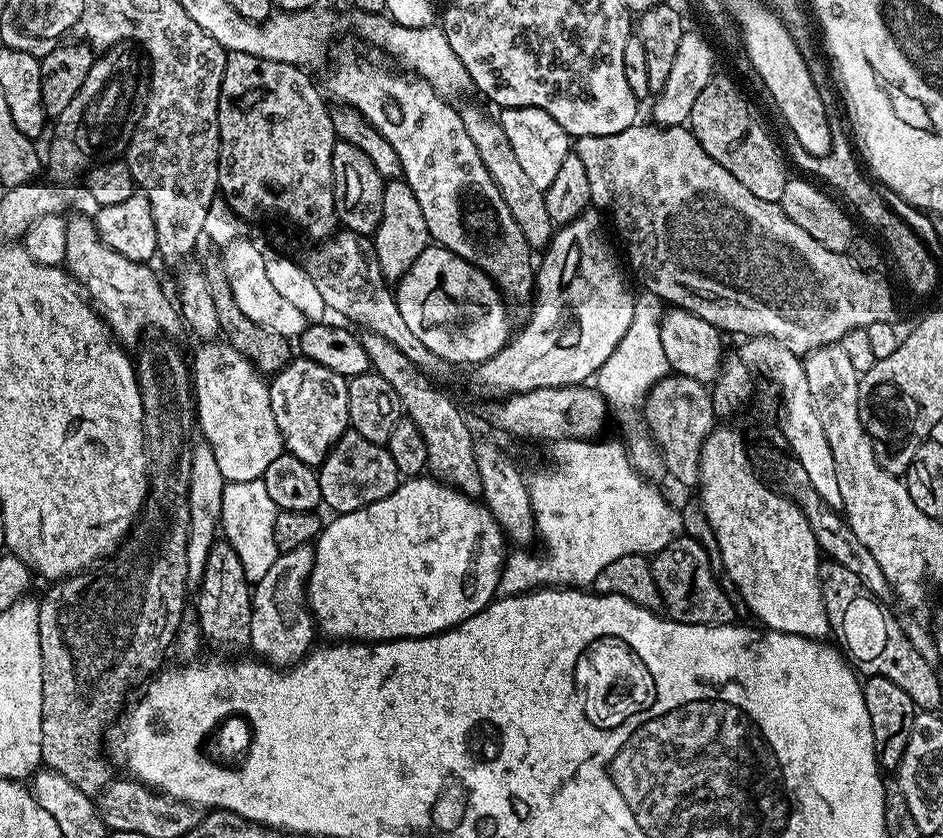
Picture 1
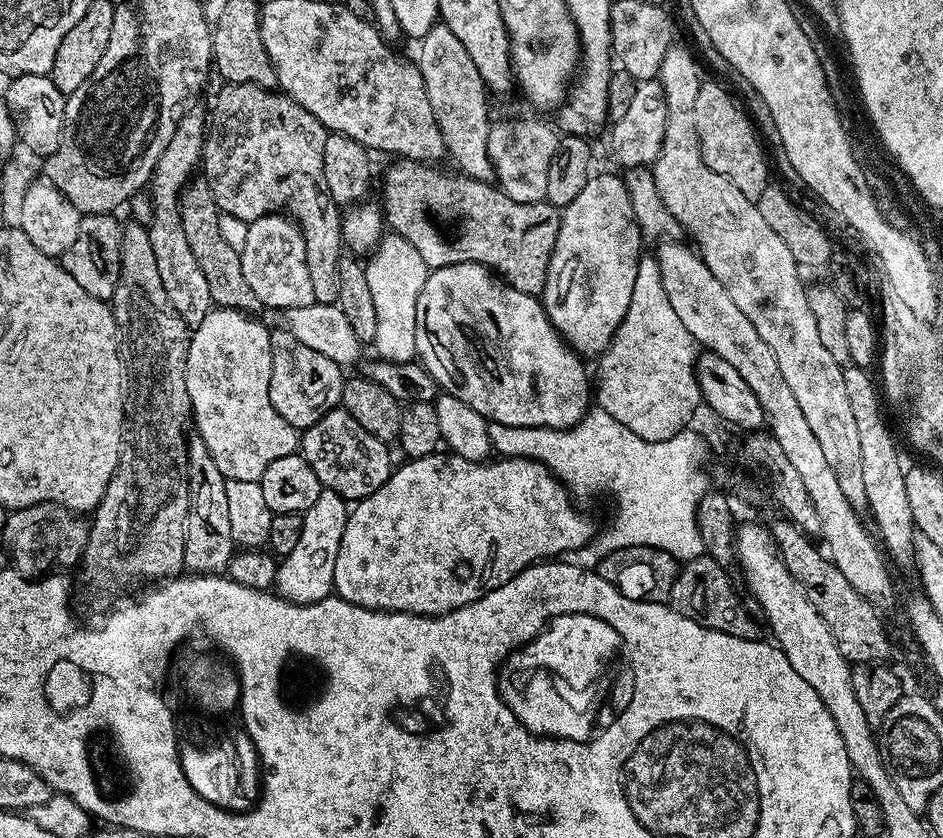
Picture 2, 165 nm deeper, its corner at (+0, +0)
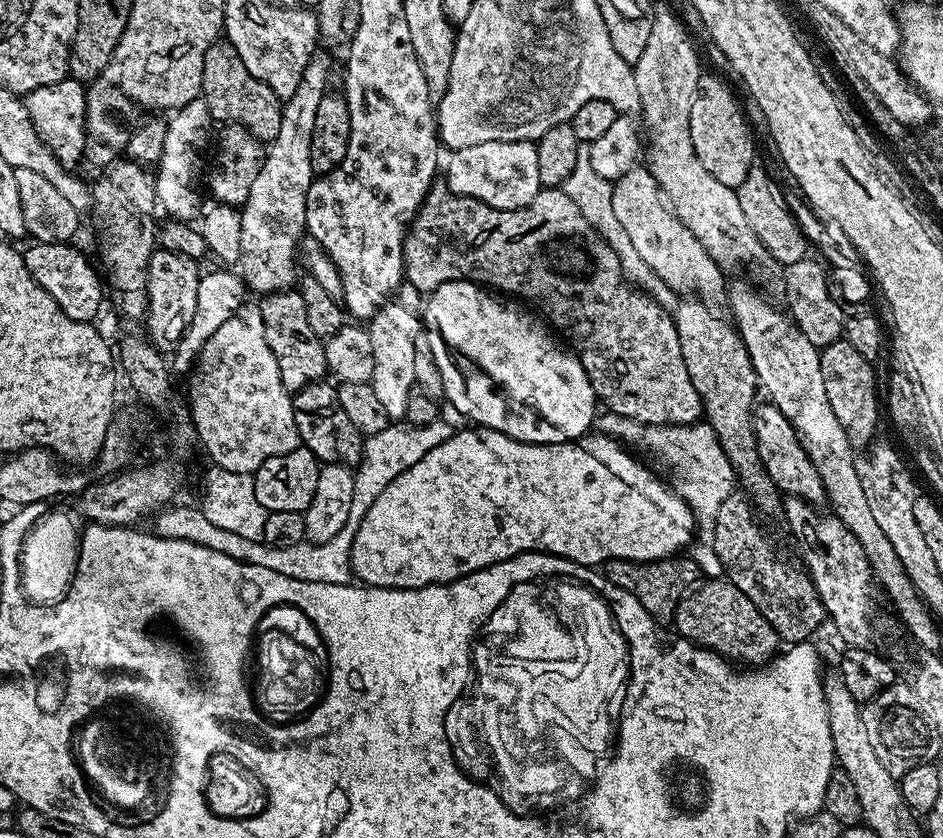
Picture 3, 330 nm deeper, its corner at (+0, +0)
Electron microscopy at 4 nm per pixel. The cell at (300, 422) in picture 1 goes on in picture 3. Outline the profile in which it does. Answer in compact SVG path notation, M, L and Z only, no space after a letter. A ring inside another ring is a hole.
M299 290L287 292L269 292L259 301L262 314L262 326L266 326L266 346L278 362L278 374L282 374L282 386L289 394L301 392L306 386L319 384L329 375L328 353L325 341L314 334L310 322L306 319L306 302L302 302Z

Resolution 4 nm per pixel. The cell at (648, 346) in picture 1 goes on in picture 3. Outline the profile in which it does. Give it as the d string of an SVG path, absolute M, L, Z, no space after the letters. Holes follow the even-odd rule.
M584 146L578 150L578 160L574 162L574 170L570 170L570 174L564 179L562 185L566 198L570 198L570 202L574 202L574 206L578 206L582 218L586 218L586 222L590 222L594 226L594 230L608 243L610 250L614 250L614 254L618 254L618 262L622 266L622 274L625 278L631 284L641 288L647 296L654 298L654 302L658 302L658 306L669 310L675 309L678 303L678 293L670 286L666 286L666 282L662 282L662 278L658 278L658 274L654 274L654 270L650 270L649 264L638 254L638 250L627 236L622 222L618 222L618 218L615 217L612 186L613 181L602 178L602 174L595 173L594 166L590 166L588 150Z

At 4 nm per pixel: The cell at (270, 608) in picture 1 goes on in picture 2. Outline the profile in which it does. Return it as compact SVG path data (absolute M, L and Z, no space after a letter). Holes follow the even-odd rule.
M321 488L318 499L310 510L302 513L302 535L290 554L286 554L276 566L275 595L295 604L313 604L333 595L334 566L338 558L338 546L342 542L342 530L350 511L349 501L342 499L334 490Z

